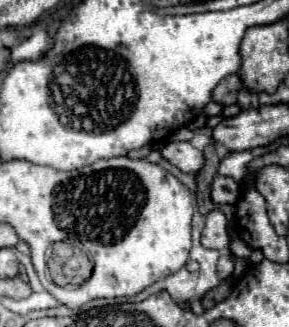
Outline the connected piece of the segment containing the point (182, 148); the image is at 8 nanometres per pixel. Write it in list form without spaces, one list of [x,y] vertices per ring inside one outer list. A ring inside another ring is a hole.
[[[169,142],[161,150],[161,154],[173,166],[177,166],[181,172],[187,172],[187,174],[197,174],[205,164],[203,152],[193,148],[189,142]]]

